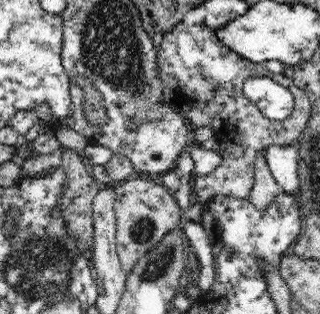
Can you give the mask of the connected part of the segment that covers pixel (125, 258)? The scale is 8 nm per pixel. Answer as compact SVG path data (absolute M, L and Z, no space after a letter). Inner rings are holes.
M129 179L115 184L114 211L116 216L117 254L123 270L130 270L148 250L184 220L173 192L165 186L147 179Z

